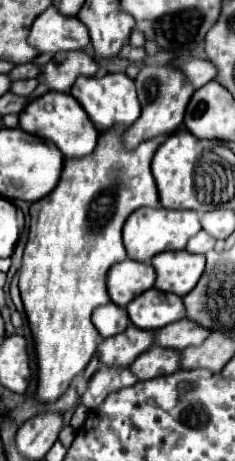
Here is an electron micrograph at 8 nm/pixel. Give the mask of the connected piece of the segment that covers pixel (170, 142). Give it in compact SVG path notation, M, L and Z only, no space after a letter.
M179 130L171 136L165 138L165 142L157 148L155 156L153 156L153 176L157 182L157 190L159 190L159 200L163 208L187 208L187 210L195 210L195 212L207 212L213 208L213 204L201 204L197 200L197 188L195 188L195 166L197 160L203 152L201 142L187 130Z

